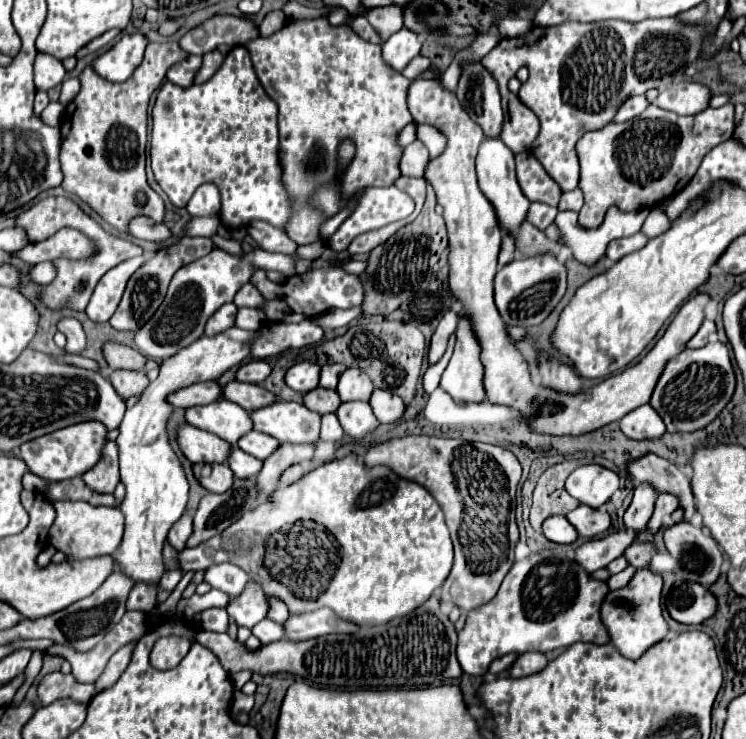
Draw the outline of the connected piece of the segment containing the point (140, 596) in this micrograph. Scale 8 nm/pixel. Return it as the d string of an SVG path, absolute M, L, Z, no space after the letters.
M132 587L128 601L126 601L126 611L152 611L156 607L156 587L148 591L148 587Z

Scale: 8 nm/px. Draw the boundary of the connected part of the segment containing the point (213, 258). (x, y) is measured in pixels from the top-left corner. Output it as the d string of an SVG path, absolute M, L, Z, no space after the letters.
M314 241L310 245L302 245L296 249L294 255L284 255L284 253L268 253L262 249L256 249L254 253L248 253L246 257L234 257L222 249L212 249L204 259L198 259L196 263L190 263L176 271L176 275L170 281L168 295L154 313L154 317L142 325L142 329L134 331L132 343L134 347L144 353L150 359L160 359L166 361L168 357L176 355L180 349L188 347L196 339L204 335L206 321L226 303L232 303L234 295L238 289L248 283L252 269L264 269L264 271L278 271L284 277L296 275L296 263L300 259L316 261L328 245L324 241Z

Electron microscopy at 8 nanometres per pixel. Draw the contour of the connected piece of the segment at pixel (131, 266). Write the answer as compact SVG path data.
M144 255L120 263L118 267L110 269L110 273L106 273L100 279L100 283L96 285L96 289L92 293L92 299L90 299L88 307L86 307L86 315L92 321L104 323L104 321L108 321L112 317L112 313L116 311L116 307L118 307L118 303L122 299L122 293L126 289L128 279L140 267L140 263L146 263Z

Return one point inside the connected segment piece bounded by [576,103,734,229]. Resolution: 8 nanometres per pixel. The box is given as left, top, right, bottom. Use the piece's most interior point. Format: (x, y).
(631, 165)

